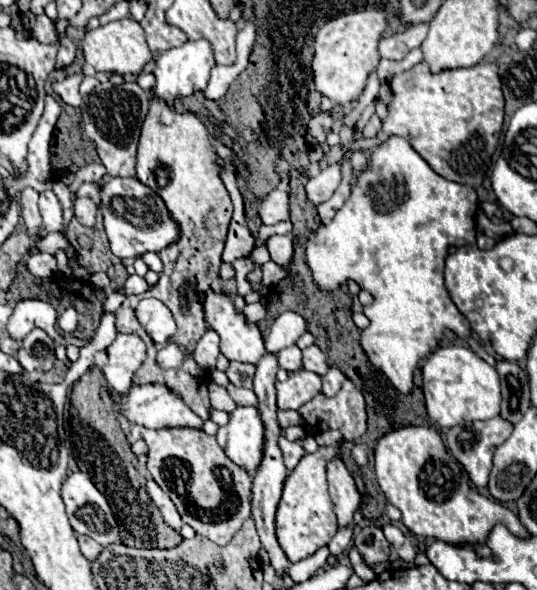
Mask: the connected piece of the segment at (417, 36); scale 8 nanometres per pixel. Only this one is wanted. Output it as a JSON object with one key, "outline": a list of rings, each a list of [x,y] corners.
{"outline":[[[418,23],[418,25],[408,27],[402,33],[382,39],[380,41],[380,57],[402,59],[406,53],[410,53],[412,49],[422,45],[422,41],[426,39],[426,33],[428,33],[428,23]]]}

